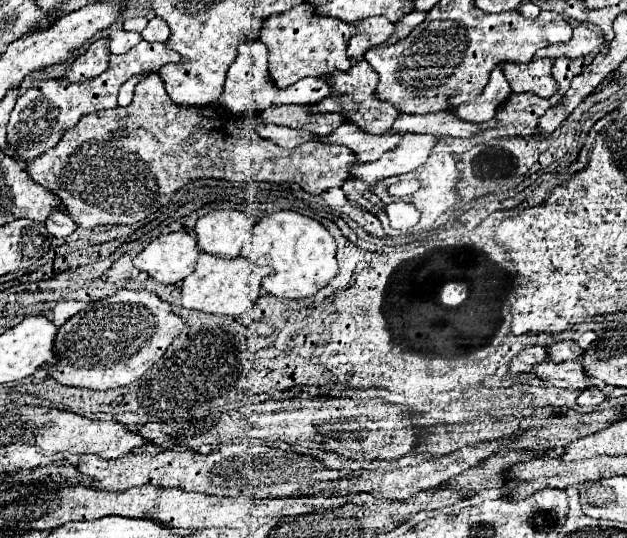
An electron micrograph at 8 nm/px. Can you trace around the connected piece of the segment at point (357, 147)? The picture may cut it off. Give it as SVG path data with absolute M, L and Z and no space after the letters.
M343 122L337 130L333 130L329 136L325 136L321 140L327 142L327 144L347 146L357 156L359 162L375 162L385 152L393 150L397 146L399 138L401 138L401 134L381 134L381 136L373 136L373 134L361 132L351 122Z

